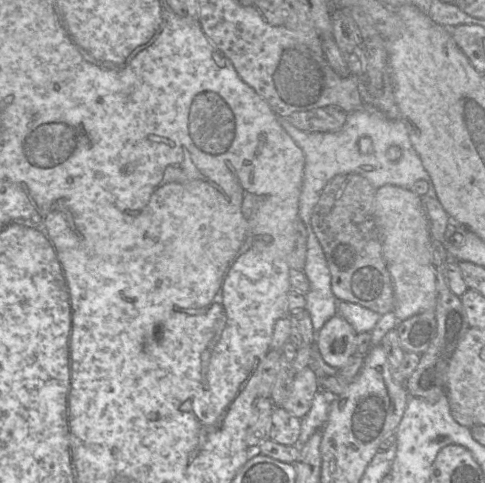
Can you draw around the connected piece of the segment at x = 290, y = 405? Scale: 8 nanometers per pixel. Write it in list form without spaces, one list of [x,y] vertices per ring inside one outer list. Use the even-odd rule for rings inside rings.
[[[306,367],[296,374],[291,392],[281,406],[297,418],[302,418],[309,412],[319,389],[320,378],[310,367]]]

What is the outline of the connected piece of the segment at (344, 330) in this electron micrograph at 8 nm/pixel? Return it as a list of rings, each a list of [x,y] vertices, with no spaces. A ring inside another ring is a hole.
[[[339,314],[330,318],[316,334],[316,346],[323,360],[342,368],[354,354],[356,332]]]

